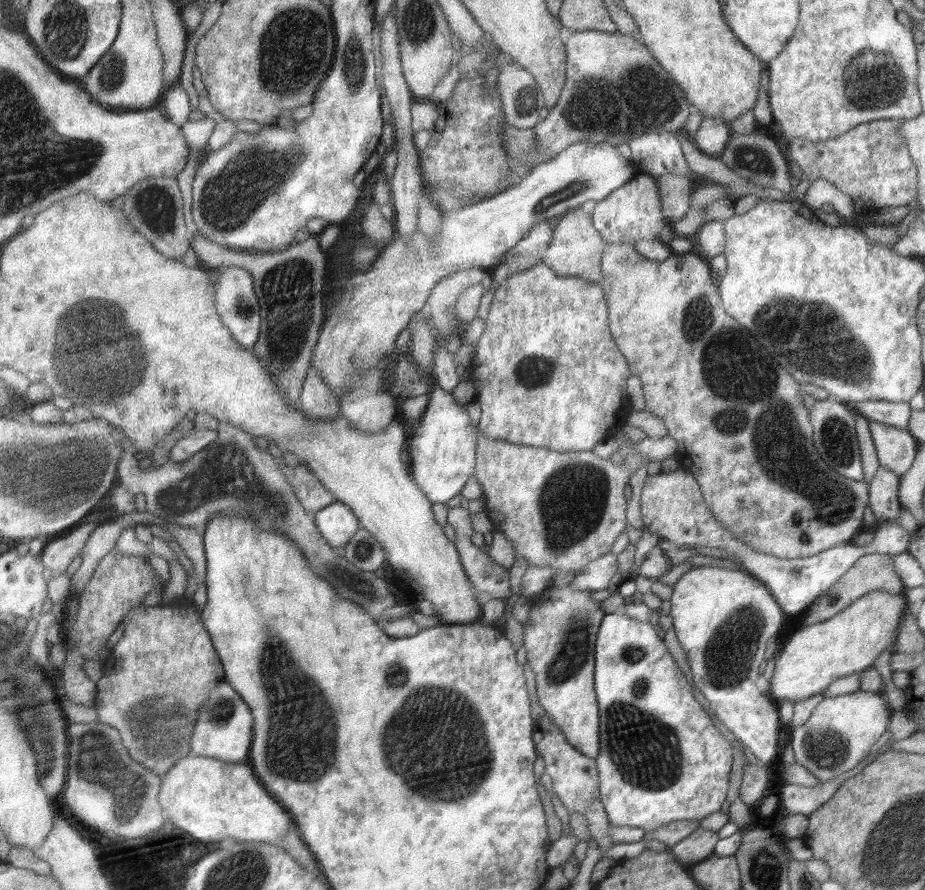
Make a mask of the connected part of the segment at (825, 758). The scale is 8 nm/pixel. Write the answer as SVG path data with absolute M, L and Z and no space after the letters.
M856 691L835 698L825 698L806 720L804 726L794 728L790 745L795 760L806 767L816 778L830 781L852 770L870 752L874 751L890 726L892 710L883 694Z

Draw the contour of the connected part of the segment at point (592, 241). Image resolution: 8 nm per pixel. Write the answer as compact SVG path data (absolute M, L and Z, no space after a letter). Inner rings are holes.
M579 207L568 211L558 224L554 240L542 258L555 268L560 276L576 276L596 283L603 280L603 256L606 254L607 246L604 246L602 234L595 224L592 224L592 220L592 213Z

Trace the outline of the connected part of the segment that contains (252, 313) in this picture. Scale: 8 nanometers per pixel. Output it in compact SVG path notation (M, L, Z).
M232 265L219 270L218 282L216 302L224 322L244 348L254 349L259 343L264 320L263 308L256 292L255 276L250 269Z

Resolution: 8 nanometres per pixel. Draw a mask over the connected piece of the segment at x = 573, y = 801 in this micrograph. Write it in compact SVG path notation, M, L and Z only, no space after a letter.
M549 715L536 721L535 737L539 753L546 762L546 772L553 779L554 792L568 810L574 810L579 814L588 813L588 809L601 794L598 762L592 756L580 752L580 749L568 740L567 734L556 724L556 720L552 720Z

